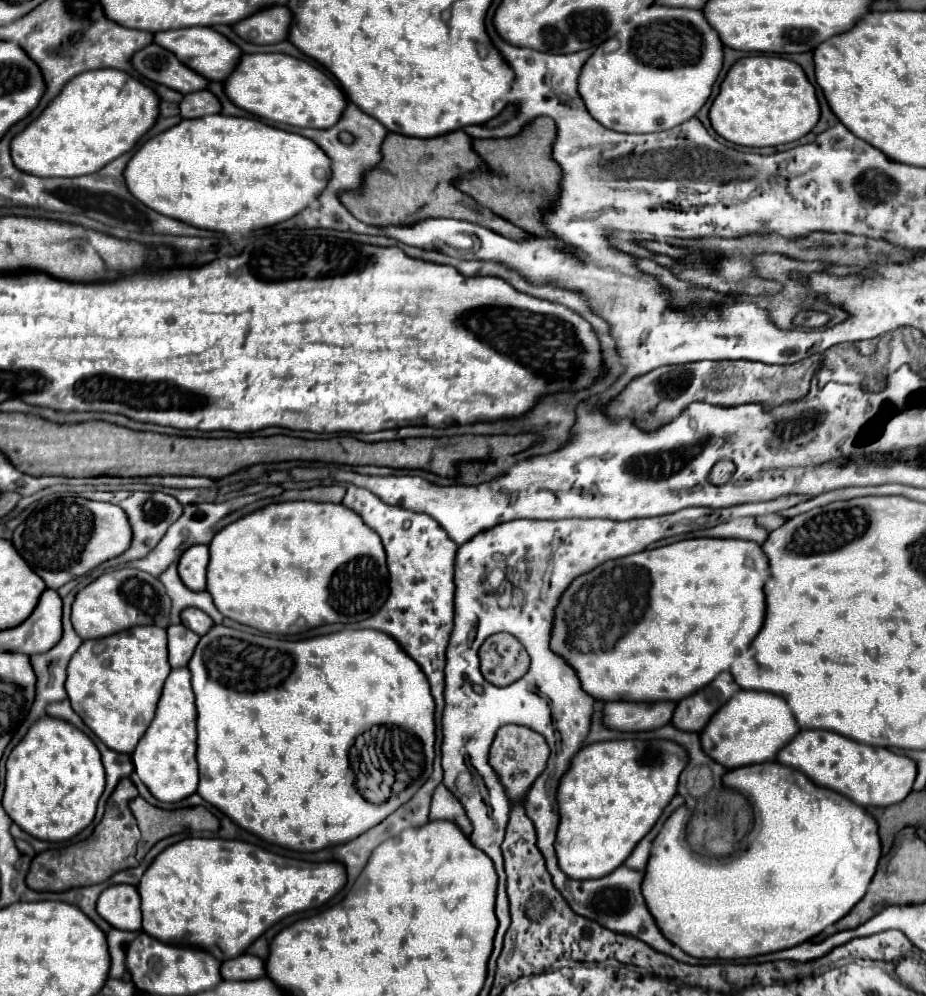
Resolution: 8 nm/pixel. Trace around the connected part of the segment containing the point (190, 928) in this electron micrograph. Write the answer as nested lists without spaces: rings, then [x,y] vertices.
[[[182,839],[164,849],[146,869],[138,883],[142,931],[168,945],[198,947],[226,961],[242,955],[266,929],[280,919],[306,909],[322,907],[346,885],[346,871],[340,863],[308,863],[274,855],[258,845],[228,839]]]

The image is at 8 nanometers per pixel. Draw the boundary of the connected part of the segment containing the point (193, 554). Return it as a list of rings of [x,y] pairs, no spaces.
[[[194,545],[178,561],[178,573],[186,587],[192,591],[206,589],[206,565],[208,565],[208,545]]]

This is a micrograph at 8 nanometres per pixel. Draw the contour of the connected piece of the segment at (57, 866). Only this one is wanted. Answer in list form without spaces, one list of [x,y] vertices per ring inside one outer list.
[[[124,777],[108,799],[108,807],[116,807],[120,813],[120,819],[118,819],[118,815],[114,815],[114,819],[112,819],[110,813],[106,813],[104,821],[96,827],[96,831],[86,841],[66,847],[66,853],[56,853],[56,851],[40,853],[32,861],[32,867],[26,875],[28,887],[34,891],[56,891],[56,893],[60,893],[60,891],[68,891],[74,887],[102,883],[108,877],[112,877],[114,873],[138,865],[134,855],[136,855],[136,845],[140,841],[140,829],[136,825],[134,815],[130,813],[130,807],[128,807],[128,803],[136,797],[138,797],[138,791],[136,791],[134,783],[128,777]]]

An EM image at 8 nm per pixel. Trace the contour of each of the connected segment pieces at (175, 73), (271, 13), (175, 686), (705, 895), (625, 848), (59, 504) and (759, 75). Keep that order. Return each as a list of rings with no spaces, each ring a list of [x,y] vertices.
[[[150,43],[148,47],[136,51],[136,55],[132,55],[132,67],[142,77],[146,77],[154,83],[166,85],[180,93],[200,91],[200,89],[206,89],[206,85],[208,85],[208,81],[204,77],[200,77],[198,73],[194,73],[192,69],[182,65],[176,59],[176,55],[158,47],[156,43]]]
[[[280,5],[280,7],[266,7],[264,11],[258,11],[250,19],[244,19],[244,23],[232,25],[232,29],[244,41],[250,41],[256,45],[268,45],[268,43],[278,43],[286,39],[290,21],[292,21],[292,15],[288,7]]]
[[[186,667],[172,669],[164,683],[164,691],[156,709],[156,717],[148,731],[140,739],[132,753],[132,763],[138,777],[150,789],[150,793],[166,803],[176,803],[198,787],[198,763],[196,763],[196,707],[194,691],[190,687],[190,671]]]
[[[776,761],[772,763],[758,763],[758,765],[748,765],[748,767],[738,767],[738,769],[730,769],[724,773],[724,785],[738,789],[746,795],[752,797],[760,819],[762,819],[762,827],[760,833],[756,837],[756,841],[742,853],[726,857],[726,859],[700,859],[696,857],[696,853],[690,851],[690,845],[686,843],[686,823],[690,819],[690,813],[686,811],[686,807],[678,807],[662,825],[660,833],[656,835],[656,839],[652,841],[652,855],[648,859],[646,865],[646,873],[644,873],[644,899],[648,903],[648,911],[652,911],[652,917],[656,919],[656,925],[660,929],[660,933],[674,943],[676,947],[680,947],[684,953],[696,957],[696,959],[750,959],[756,955],[766,955],[766,953],[774,953],[774,951],[782,951],[788,947],[794,947],[798,943],[804,943],[808,939],[812,939],[814,935],[822,933],[828,925],[836,923],[838,919],[842,919],[866,893],[868,883],[872,881],[874,873],[876,873],[876,865],[880,859],[880,839],[878,839],[878,825],[876,821],[866,813],[864,807],[858,807],[856,803],[852,803],[848,797],[826,789],[826,787],[818,787],[816,783],[812,783],[802,771],[796,771],[792,767],[780,765]]]
[[[600,741],[582,747],[560,779],[556,789],[558,801],[558,831],[556,857],[560,869],[576,881],[598,879],[612,873],[632,853],[636,843],[652,829],[664,807],[676,795],[676,785],[682,769],[688,763],[686,751],[674,741]]]
[[[58,495],[48,503],[40,503],[28,515],[28,519],[14,531],[12,543],[16,551],[26,559],[26,563],[32,567],[32,571],[44,579],[48,589],[60,589],[68,581],[86,575],[96,565],[122,555],[132,543],[132,527],[128,523],[128,515],[124,515],[124,509],[120,509],[118,505],[88,501],[76,495]]]
[[[770,55],[738,59],[726,73],[720,93],[708,111],[712,129],[742,147],[776,147],[792,143],[812,131],[820,119],[816,89],[794,61]]]

